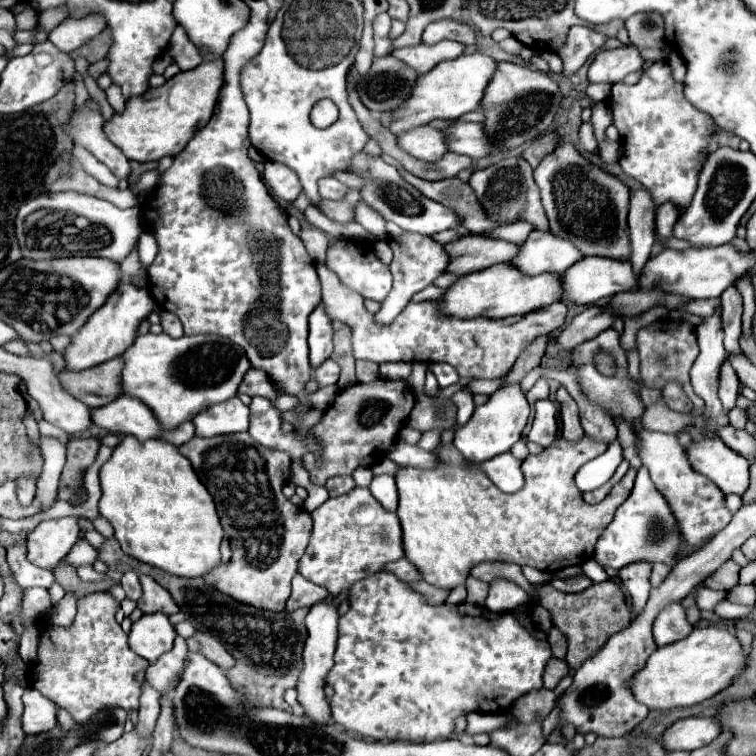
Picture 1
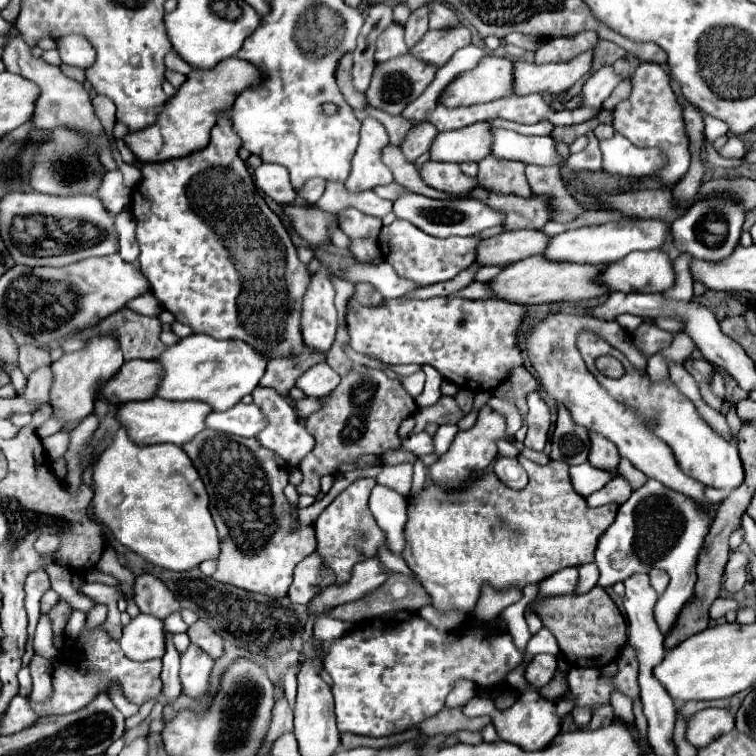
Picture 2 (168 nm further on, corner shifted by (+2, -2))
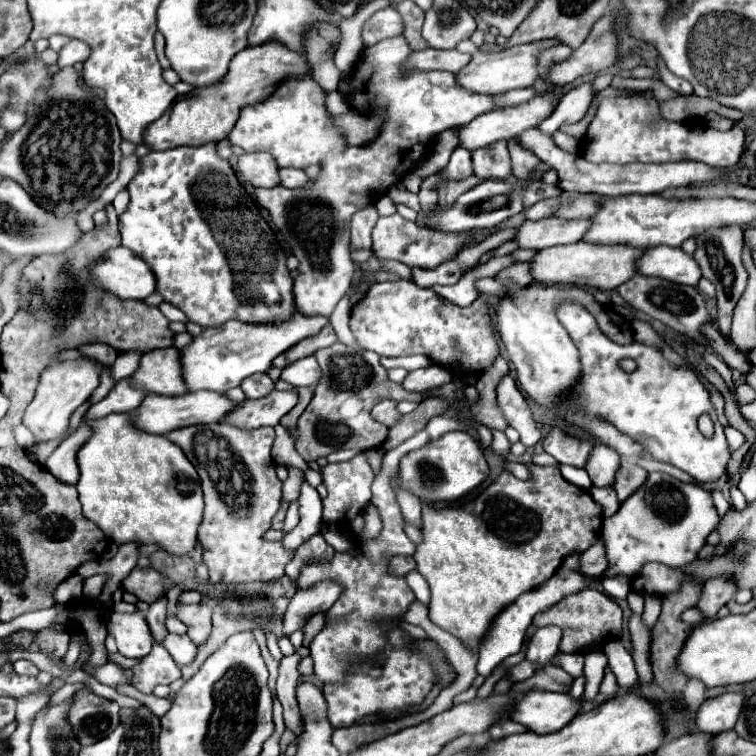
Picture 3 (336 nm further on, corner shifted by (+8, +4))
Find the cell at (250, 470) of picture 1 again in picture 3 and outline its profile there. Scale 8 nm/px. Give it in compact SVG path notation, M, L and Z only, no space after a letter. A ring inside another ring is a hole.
M228 423L220 425L194 425L166 435L172 443L182 447L190 463L196 467L202 491L204 491L204 519L198 529L198 537L204 545L204 561L210 571L212 583L248 583L248 581L276 581L284 575L284 567L292 557L292 551L286 551L282 543L264 541L262 535L270 529L272 517L279 510L282 499L282 481L276 477L276 465L270 457L274 443L274 427L258 429L238 429Z

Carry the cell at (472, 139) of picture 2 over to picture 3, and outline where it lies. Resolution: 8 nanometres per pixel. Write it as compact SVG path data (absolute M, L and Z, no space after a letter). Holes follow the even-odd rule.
M548 87L544 93L538 93L534 99L522 103L522 105L516 105L516 107L504 107L504 109L496 109L496 111L488 111L488 113L482 113L478 115L476 119L472 119L466 127L460 129L460 145L474 151L474 149L480 149L480 147L486 147L490 143L496 143L500 139L512 139L512 137L518 137L522 131L530 129L530 127L536 127L542 119L546 119L546 115L550 115L550 111L554 111L554 107L558 105L558 93L556 93L556 87Z

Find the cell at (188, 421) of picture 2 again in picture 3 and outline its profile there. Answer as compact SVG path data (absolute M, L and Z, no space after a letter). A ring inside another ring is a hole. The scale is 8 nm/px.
M194 391L186 393L180 397L166 397L166 395L146 395L146 399L140 405L140 415L136 419L136 425L148 433L164 435L168 431L188 427L188 425L200 425L200 423L220 423L230 411L240 407L242 403L230 401L224 393L214 393L214 391Z

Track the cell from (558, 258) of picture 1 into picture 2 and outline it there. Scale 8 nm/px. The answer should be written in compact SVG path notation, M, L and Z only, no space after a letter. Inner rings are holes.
M638 219L638 221L618 221L596 227L582 227L564 231L550 239L542 257L548 261L574 261L580 265L606 265L608 261L618 261L632 251L660 249L668 237L668 225L658 219Z

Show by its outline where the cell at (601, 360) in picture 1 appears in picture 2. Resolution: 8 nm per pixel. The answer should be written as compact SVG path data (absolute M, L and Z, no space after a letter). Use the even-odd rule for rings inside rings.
M580 333L580 337L578 337L578 349L582 353L582 359L586 361L588 371L594 373L598 383L604 385L612 393L614 399L618 399L618 401L622 401L626 405L632 405L640 413L640 417L644 421L648 421L648 419L656 419L658 421L658 427L654 429L654 435L658 435L662 441L666 441L672 447L674 457L676 457L680 469L688 477L704 483L706 487L726 489L726 491L736 489L744 481L744 471L742 471L742 461L738 457L738 447L734 443L724 441L718 433L714 433L708 427L708 423L698 415L694 405L684 395L680 395L678 389L670 381L664 381L664 383L658 383L658 385L650 383L648 375L638 373L618 349L610 347L608 343L604 343L594 333ZM600 355L612 355L612 357L616 357L624 365L626 373L620 379L608 379L608 377L604 377L594 367L594 361Z

